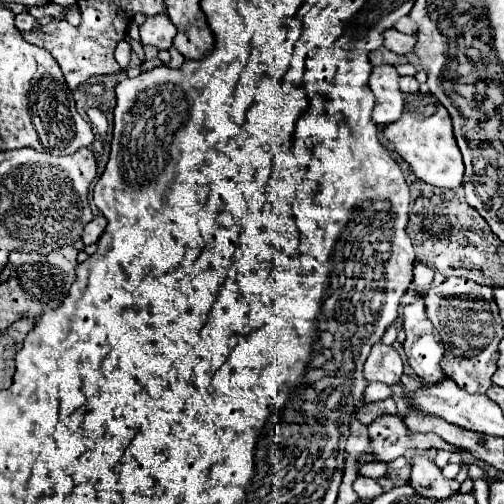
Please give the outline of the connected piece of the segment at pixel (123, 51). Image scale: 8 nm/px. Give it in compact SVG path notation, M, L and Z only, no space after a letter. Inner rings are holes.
M121 40L117 44L117 50L115 50L115 58L117 58L117 62L119 62L121 68L127 68L127 64L129 64L129 52L131 52L131 46L125 40Z

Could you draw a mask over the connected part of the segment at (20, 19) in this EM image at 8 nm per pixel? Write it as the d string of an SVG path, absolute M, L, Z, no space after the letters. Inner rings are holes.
M17 14L15 26L17 26L21 32L35 32L35 30L41 28L41 26L39 26L39 20L37 20L35 16L31 16L31 14Z

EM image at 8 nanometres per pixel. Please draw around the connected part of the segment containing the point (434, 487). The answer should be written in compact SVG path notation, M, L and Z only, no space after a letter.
M417 452L411 460L411 476L409 484L425 498L433 500L445 500L451 494L459 490L457 480L447 480L441 472L441 468L431 462L431 458L425 452Z

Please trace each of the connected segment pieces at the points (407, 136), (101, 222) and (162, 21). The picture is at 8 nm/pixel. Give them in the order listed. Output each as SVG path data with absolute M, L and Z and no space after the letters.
M413 94L405 96L403 116L397 122L385 126L385 136L397 148L401 158L411 164L411 170L417 178L425 180L427 184L439 186L439 188L459 188L463 184L465 166L463 166L463 158L461 158L459 146L453 136L449 112L445 110L445 106L441 102L437 102L437 100L433 102L431 94L425 104L419 98L421 96L417 96L417 100L415 100Z
M99 214L99 216L95 216L87 226L85 226L85 230L83 230L83 242L85 244L93 244L93 242L97 242L99 240L99 234L105 230L105 226L107 226L107 220L105 220L105 216L103 214Z
M165 14L147 16L145 22L139 26L139 32L141 32L141 44L151 44L157 46L159 50L171 48L171 42L177 34L173 22Z

